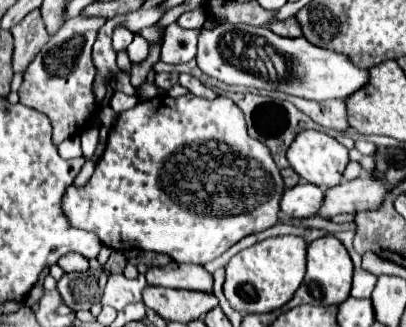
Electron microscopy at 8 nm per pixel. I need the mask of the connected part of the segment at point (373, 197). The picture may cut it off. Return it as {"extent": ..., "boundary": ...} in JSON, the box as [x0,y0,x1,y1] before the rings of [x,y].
{"extent":[320,176,388,218],"boundary":[[[360,176],[326,190],[320,216],[334,218],[338,214],[354,214],[358,210],[376,210],[388,194],[388,184],[374,176]]]}

